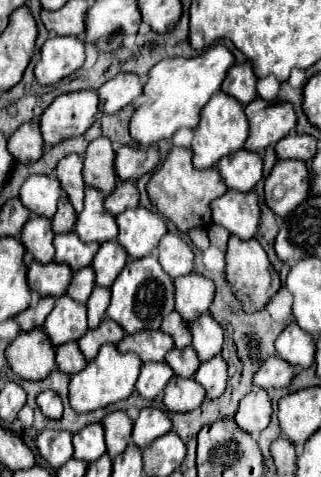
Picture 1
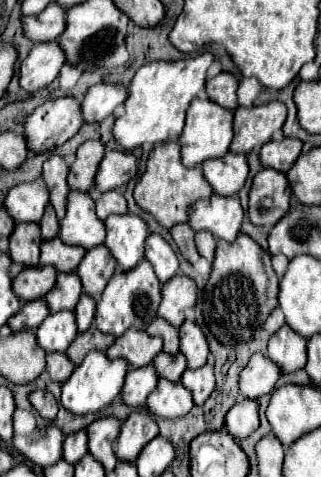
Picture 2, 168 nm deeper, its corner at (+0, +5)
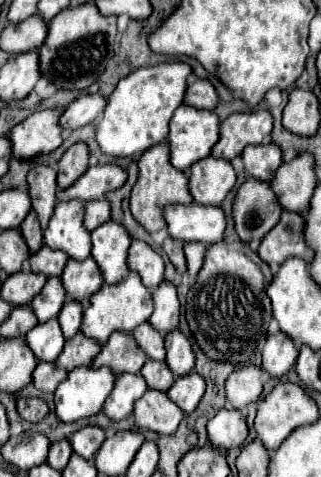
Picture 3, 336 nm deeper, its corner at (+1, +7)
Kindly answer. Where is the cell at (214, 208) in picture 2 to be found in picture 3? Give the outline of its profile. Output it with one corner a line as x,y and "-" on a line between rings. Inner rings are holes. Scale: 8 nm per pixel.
196,203
166,205
162,213
168,235
178,241
198,241
204,245
222,241
226,219
220,207
204,207

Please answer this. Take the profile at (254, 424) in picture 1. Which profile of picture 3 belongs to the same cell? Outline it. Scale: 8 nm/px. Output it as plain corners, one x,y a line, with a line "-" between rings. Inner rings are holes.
220,409
208,421
206,429
208,429
208,443
218,449
240,447
248,435
244,415
234,409

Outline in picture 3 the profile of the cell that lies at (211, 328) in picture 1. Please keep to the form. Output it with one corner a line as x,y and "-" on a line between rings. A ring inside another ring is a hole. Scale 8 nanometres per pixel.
174,329
164,337
164,345
166,345
166,365
170,367
174,377
188,375
194,367
194,351
190,341
178,329

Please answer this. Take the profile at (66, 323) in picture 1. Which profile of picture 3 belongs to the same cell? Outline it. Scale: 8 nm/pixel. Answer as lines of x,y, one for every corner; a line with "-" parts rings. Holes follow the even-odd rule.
50,319
30,329
26,333
26,343
38,361
54,363
64,347
64,337
62,337
62,329
58,329
58,321

